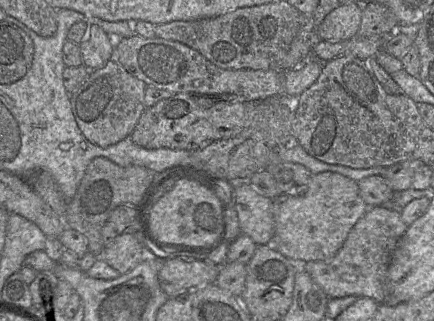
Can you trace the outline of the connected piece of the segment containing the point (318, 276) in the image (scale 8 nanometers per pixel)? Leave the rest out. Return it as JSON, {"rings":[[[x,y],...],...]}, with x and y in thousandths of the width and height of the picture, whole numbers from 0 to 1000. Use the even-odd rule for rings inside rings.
{"rings":[[[899,639],[850,645],[804,720],[788,769],[758,813],[687,822],[758,928],[853,925],[871,947],[889,931],[889,863],[903,791],[938,717],[924,654]]]}

